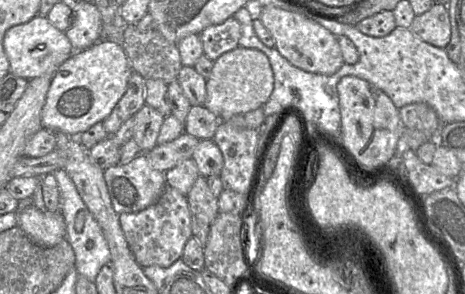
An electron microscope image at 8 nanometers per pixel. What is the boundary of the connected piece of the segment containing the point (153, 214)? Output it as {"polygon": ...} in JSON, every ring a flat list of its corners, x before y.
{"polygon":[[167,185,156,203,139,212,119,214,119,221,130,250,142,267,171,266,182,257,186,242,193,236,187,196]]}

